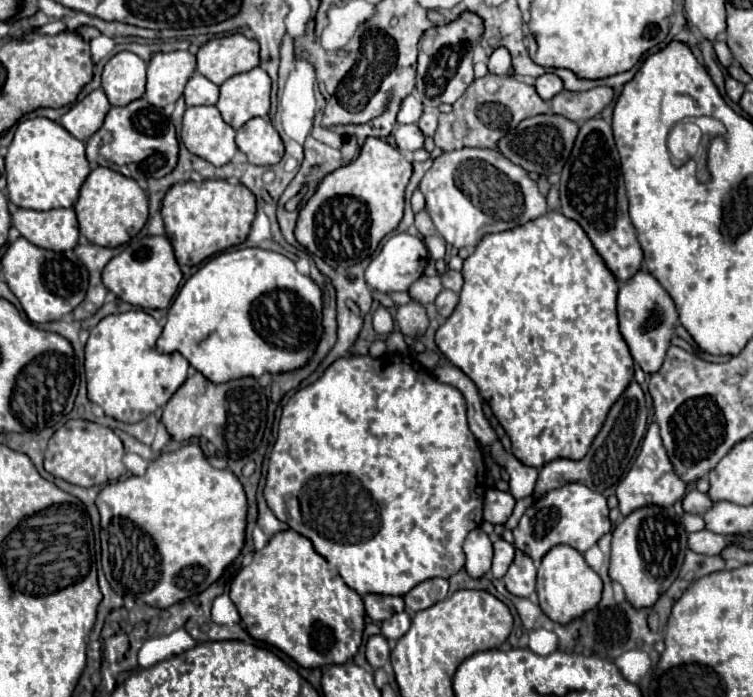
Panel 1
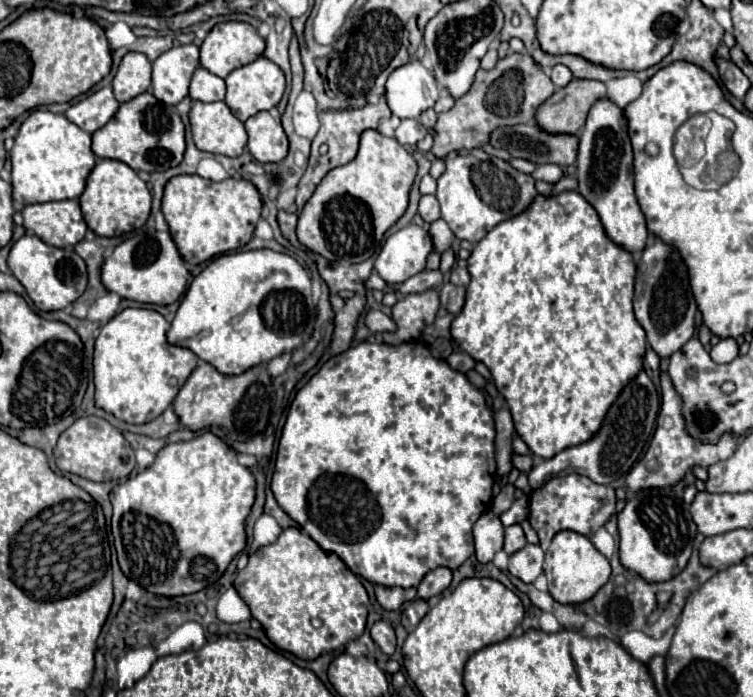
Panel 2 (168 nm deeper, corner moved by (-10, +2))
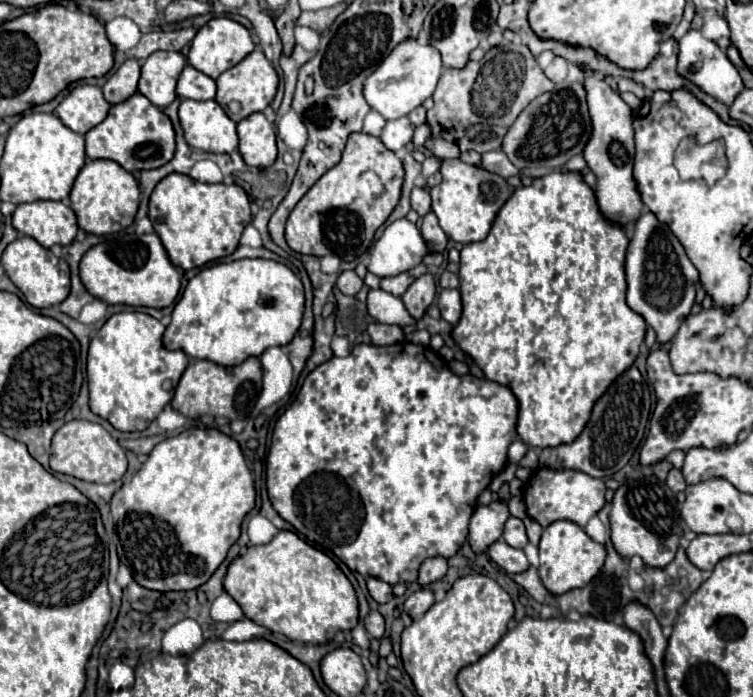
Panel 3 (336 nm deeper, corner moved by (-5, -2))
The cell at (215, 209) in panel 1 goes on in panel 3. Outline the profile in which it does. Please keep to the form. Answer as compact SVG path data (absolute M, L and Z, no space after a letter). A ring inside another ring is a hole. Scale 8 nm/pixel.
M170 174L158 182L150 196L148 212L172 264L190 270L230 256L240 242L246 224L252 222L250 200L236 184L202 184L186 174Z

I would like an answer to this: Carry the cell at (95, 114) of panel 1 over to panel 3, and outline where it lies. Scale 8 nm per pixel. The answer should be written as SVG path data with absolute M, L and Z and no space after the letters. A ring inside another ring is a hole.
M76 86L56 108L58 118L74 132L86 134L98 126L110 110L98 86Z

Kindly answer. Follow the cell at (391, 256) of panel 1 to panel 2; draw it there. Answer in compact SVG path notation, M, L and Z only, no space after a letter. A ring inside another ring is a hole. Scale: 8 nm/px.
M411 222L387 238L375 260L375 270L387 284L401 284L425 268L431 250L433 242L429 234Z

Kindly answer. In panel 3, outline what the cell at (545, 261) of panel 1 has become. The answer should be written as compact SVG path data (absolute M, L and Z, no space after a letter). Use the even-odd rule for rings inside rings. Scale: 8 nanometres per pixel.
M554 170L538 180L532 182L532 186L520 186L510 196L510 200L502 206L498 212L492 230L486 240L474 242L462 248L460 252L460 294L462 294L462 318L452 328L452 340L482 368L488 380L494 380L506 388L510 388L518 400L518 422L516 432L520 440L532 448L548 448L558 444L570 444L570 440L576 440L586 426L586 420L590 418L592 406L596 404L598 396L610 388L610 384L630 368L638 356L640 344L646 334L646 322L642 316L632 312L626 304L626 274L624 274L624 262L626 262L626 250L628 250L628 236L622 226L614 226L598 210L594 192L590 186L586 186L578 172L560 172Z

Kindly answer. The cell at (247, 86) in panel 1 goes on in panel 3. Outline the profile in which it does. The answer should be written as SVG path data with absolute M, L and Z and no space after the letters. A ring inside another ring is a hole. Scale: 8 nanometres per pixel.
M256 48L240 64L236 64L234 68L226 70L224 74L220 74L220 78L216 80L216 84L218 84L218 94L216 94L214 100L226 110L226 114L234 122L240 122L246 116L250 116L254 112L262 112L266 106L270 106L270 102L274 100L276 90L278 90L278 74L276 74L274 66L266 60L264 52L260 48ZM232 102L238 102L240 104L240 110L238 112L232 112L230 110L230 104Z

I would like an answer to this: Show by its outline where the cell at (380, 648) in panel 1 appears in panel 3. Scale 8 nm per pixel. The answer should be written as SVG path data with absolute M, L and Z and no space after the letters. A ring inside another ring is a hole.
M370 612L368 618L366 618L366 630L372 638L380 640L384 638L384 632L386 632L386 626L384 626L384 618L380 616L380 612Z

